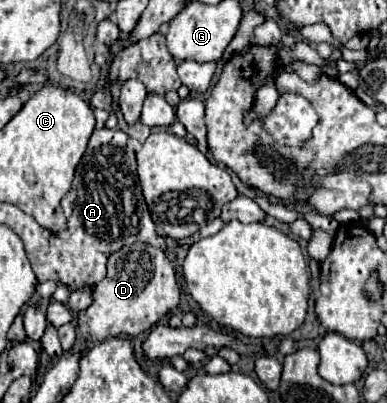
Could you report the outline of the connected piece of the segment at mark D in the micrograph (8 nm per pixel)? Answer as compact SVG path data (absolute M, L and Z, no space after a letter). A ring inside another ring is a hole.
M129 245L109 255L107 277L95 285L91 307L79 313L79 331L91 341L105 341L119 335L133 337L153 327L177 305L179 287L167 255L151 245Z

